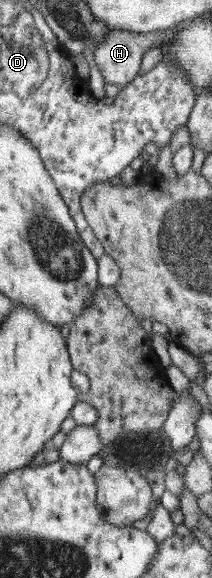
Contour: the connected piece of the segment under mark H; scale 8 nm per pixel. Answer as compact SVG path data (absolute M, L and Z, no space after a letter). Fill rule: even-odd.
M129 30L108 32L93 49L94 61L105 83L125 88L139 76L142 55L170 35L172 31L162 33L162 30L142 34Z

